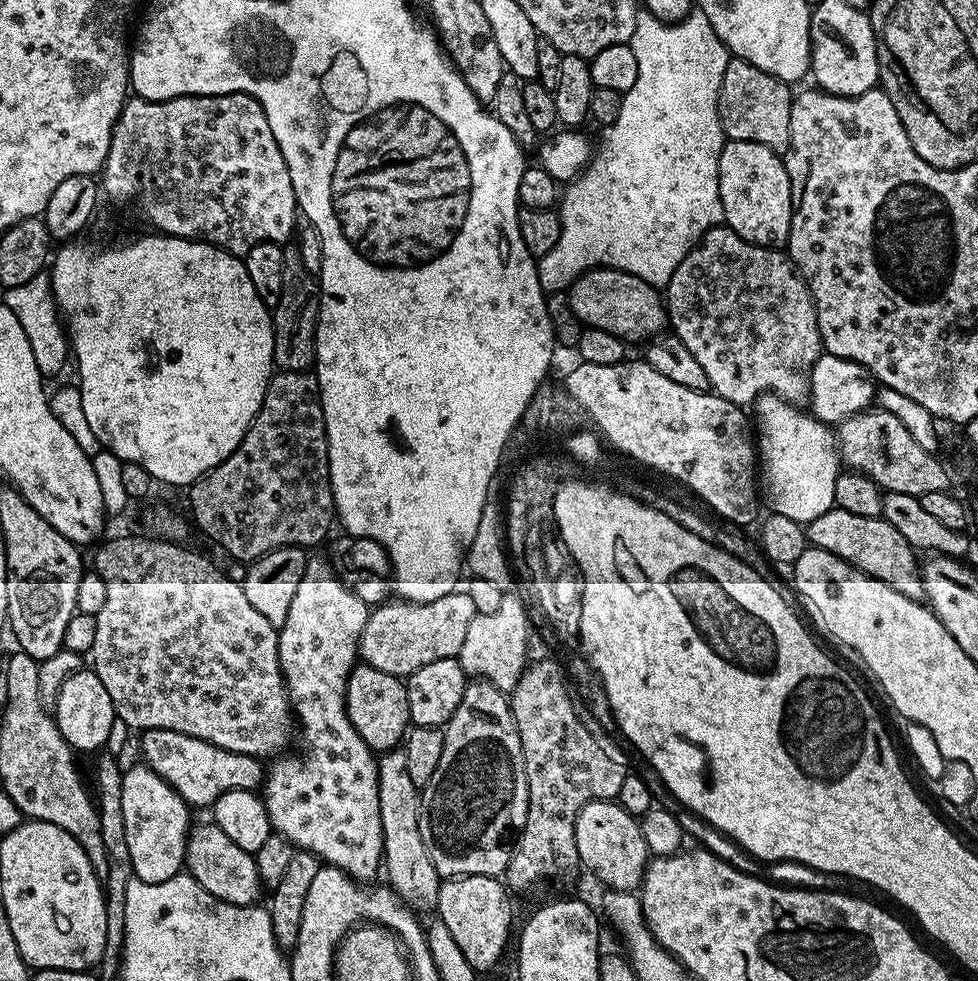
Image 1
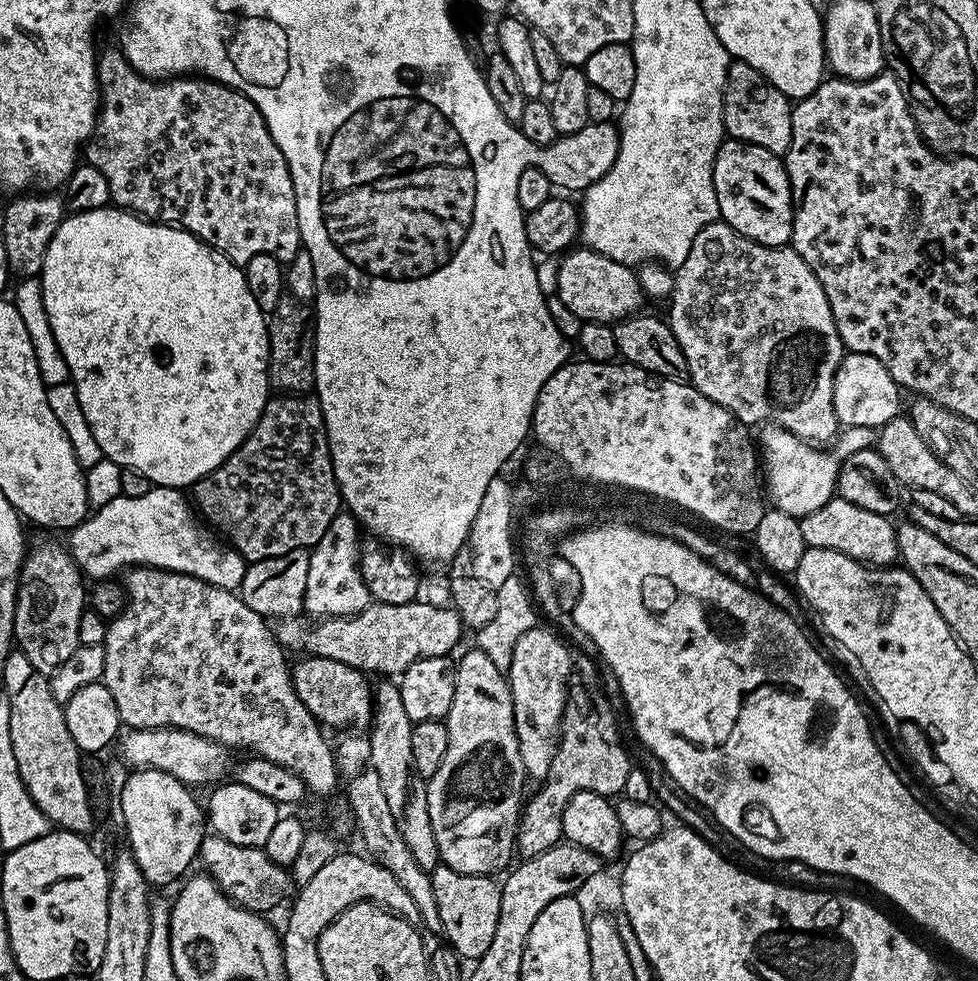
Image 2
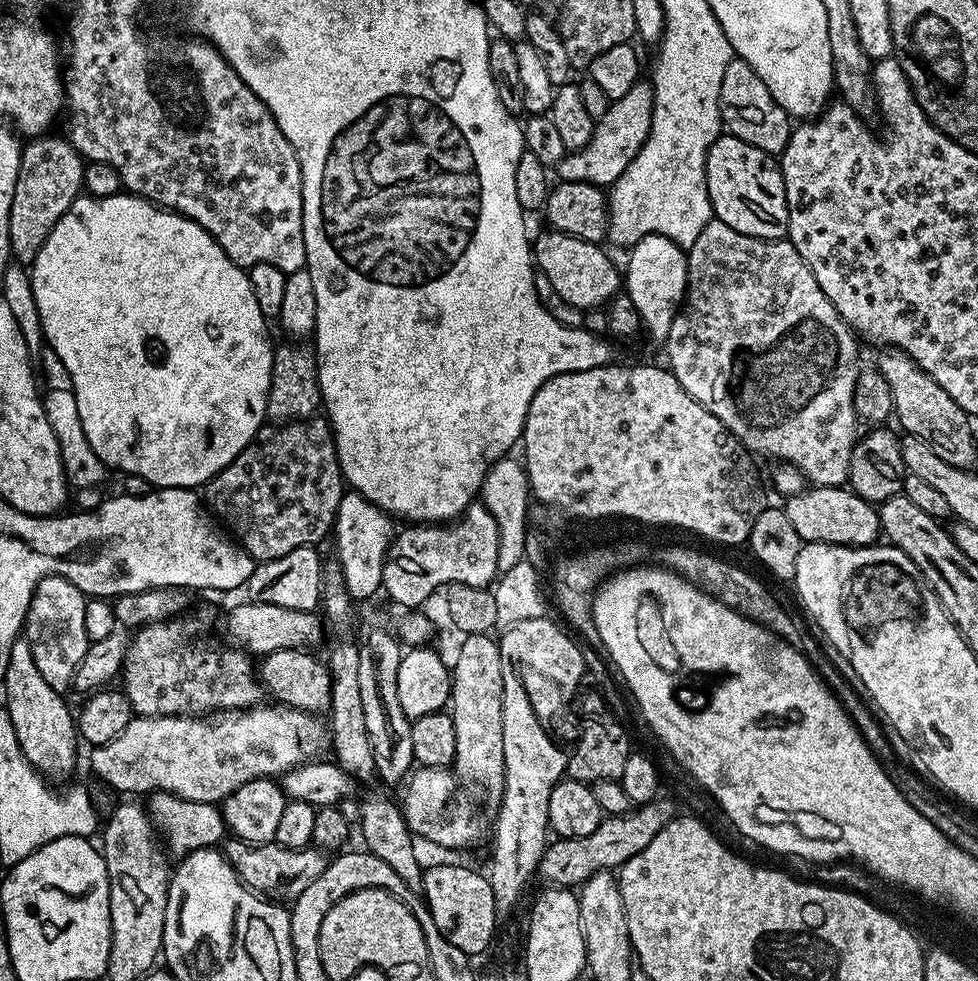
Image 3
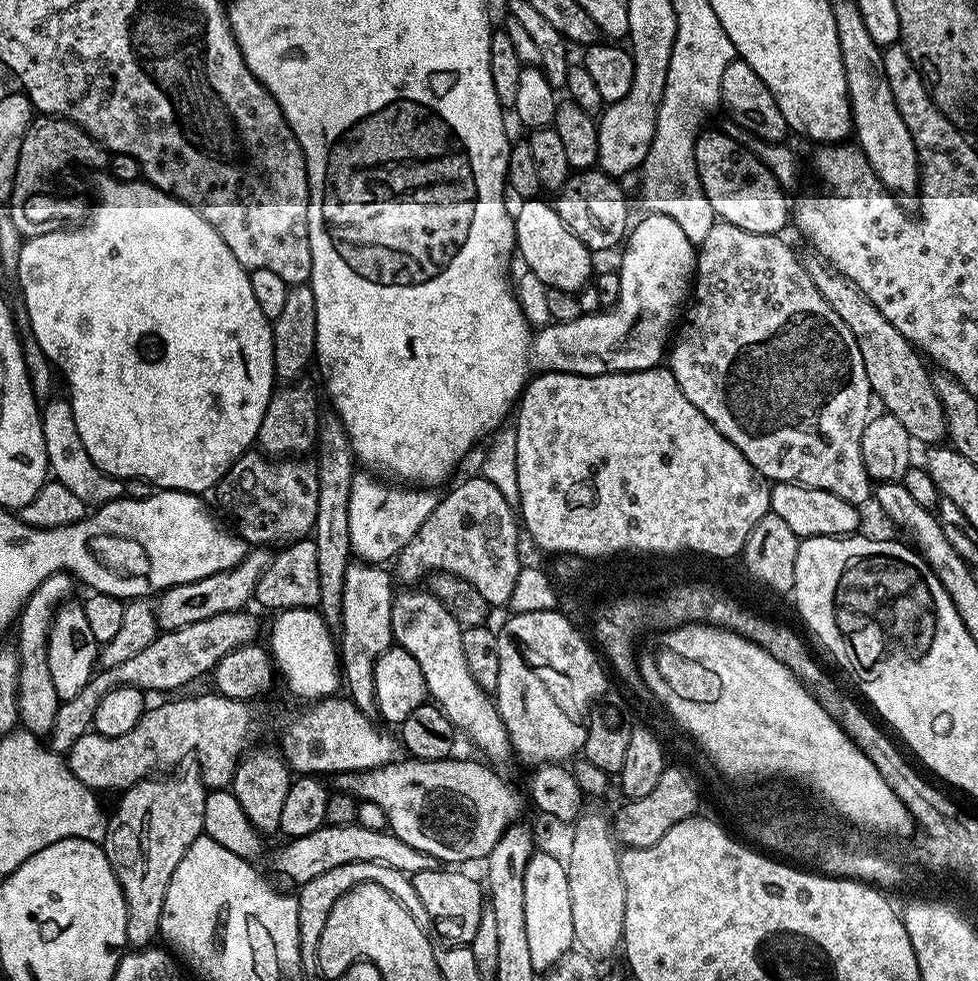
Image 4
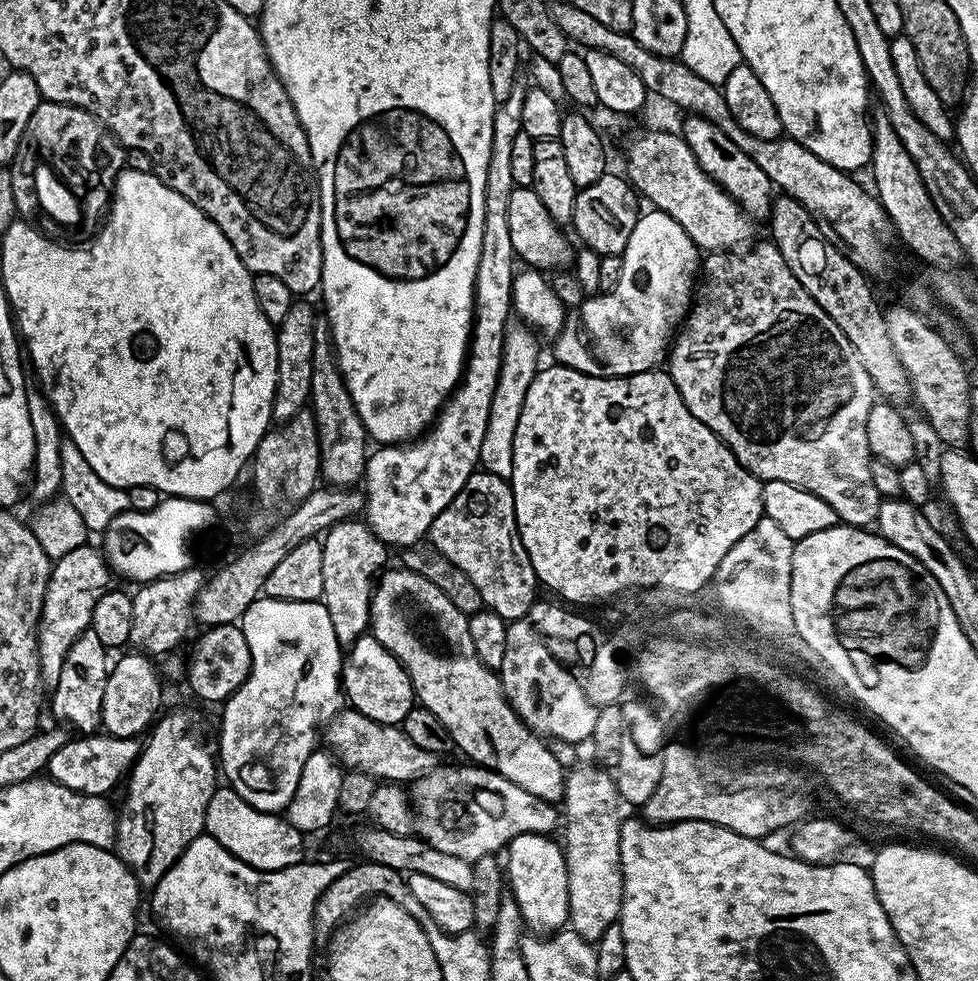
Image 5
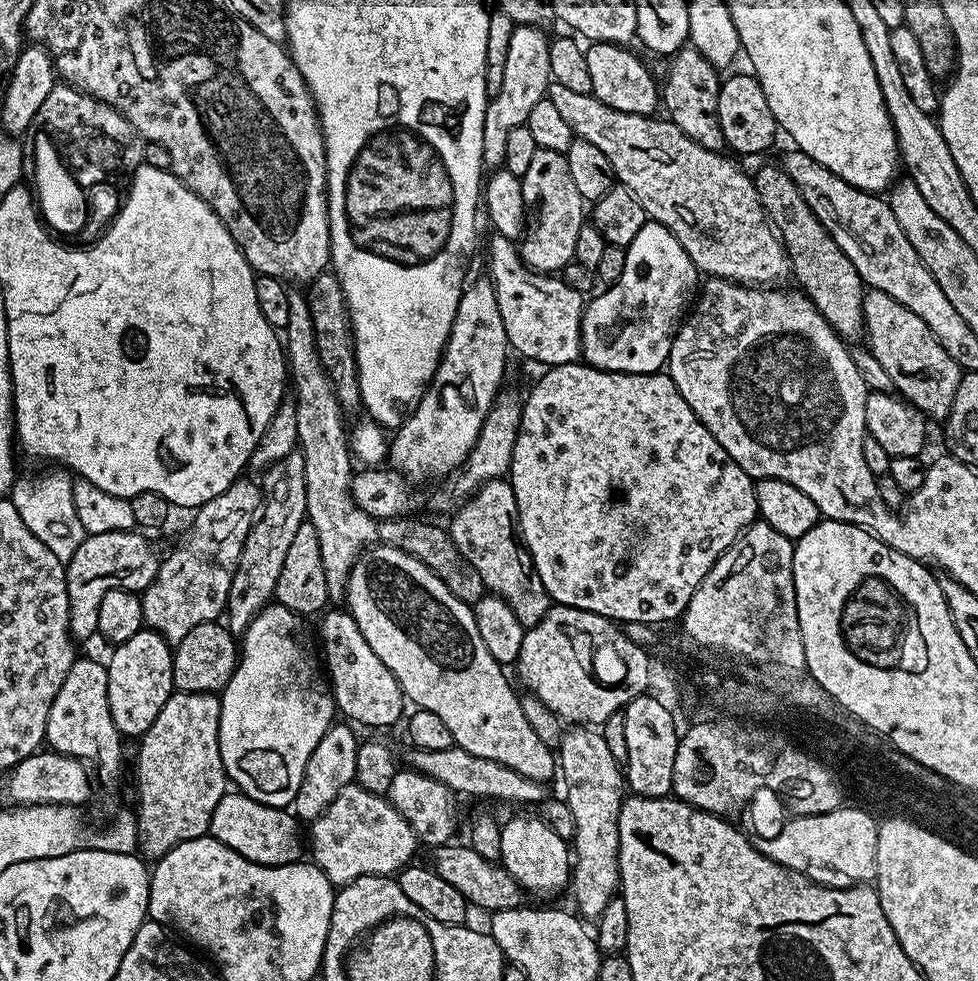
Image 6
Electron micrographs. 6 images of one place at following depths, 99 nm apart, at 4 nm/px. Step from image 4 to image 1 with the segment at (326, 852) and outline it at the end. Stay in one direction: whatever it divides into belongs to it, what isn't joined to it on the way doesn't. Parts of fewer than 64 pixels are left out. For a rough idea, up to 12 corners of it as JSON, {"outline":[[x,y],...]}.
{"outline":[[214,822],[188,833],[187,871],[242,907],[262,893],[255,855]]}

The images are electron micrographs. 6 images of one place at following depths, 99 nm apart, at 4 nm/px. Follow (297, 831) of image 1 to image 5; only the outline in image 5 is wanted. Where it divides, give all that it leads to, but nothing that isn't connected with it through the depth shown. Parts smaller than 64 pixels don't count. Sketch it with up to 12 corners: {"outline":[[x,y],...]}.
{"outline":[[497,104],[464,372],[362,481],[383,544],[416,546],[480,463],[510,325],[514,138]]}

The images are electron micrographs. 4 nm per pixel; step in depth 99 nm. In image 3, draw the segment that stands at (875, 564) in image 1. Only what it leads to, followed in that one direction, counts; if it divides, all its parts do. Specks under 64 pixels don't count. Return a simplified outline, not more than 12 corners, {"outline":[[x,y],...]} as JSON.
{"outline":[[848,486],[805,487],[783,509],[801,541],[864,548],[879,511]]}

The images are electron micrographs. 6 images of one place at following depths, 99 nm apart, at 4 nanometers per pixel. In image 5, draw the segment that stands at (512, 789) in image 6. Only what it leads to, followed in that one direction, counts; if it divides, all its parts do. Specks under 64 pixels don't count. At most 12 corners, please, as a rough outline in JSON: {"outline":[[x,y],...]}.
{"outline":[[341,710],[322,740],[345,769],[411,782],[437,753],[403,727]]}

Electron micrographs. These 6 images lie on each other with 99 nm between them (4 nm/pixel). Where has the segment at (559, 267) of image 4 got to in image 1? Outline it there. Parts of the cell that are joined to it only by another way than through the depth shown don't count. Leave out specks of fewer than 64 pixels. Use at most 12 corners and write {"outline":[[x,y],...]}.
{"outline":[[591,268],[567,289],[581,325],[647,342],[669,323],[655,287]]}

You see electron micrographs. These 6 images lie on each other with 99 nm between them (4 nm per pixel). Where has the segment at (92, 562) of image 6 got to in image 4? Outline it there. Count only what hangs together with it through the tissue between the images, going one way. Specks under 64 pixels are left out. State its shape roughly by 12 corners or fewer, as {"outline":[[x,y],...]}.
{"outline":[[59,572],[30,594],[14,625],[19,723],[38,738],[61,700],[50,679],[48,631],[69,599]]}

